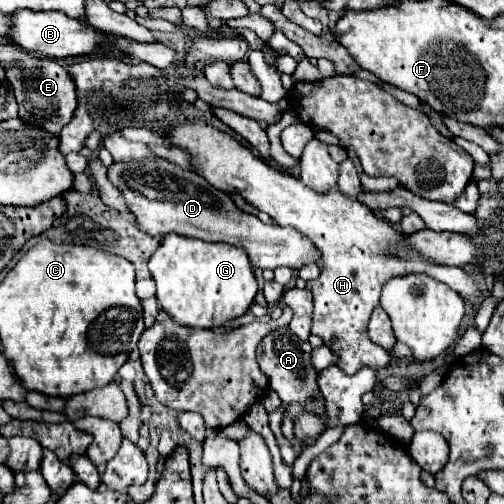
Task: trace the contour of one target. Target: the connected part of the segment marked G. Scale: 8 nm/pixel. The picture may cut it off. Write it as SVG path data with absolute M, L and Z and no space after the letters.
M168 235L150 257L148 269L156 281L158 307L182 327L222 327L242 317L258 291L246 253L238 247L226 247L226 243L216 245L200 239L182 239L182 235Z

